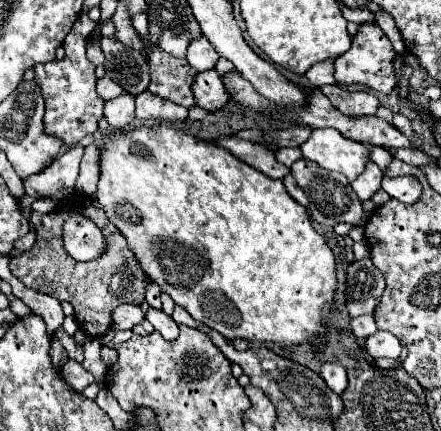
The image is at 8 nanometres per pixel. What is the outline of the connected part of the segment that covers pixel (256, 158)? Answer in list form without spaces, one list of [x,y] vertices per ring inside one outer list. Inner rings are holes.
[[[222,138],[222,140],[218,140],[218,144],[228,148],[236,158],[244,160],[246,164],[250,164],[252,168],[264,172],[270,178],[282,180],[284,176],[290,174],[290,168],[280,164],[276,160],[274,152],[264,148],[264,146],[260,146],[260,144],[252,144],[248,140],[240,140],[240,138]]]

